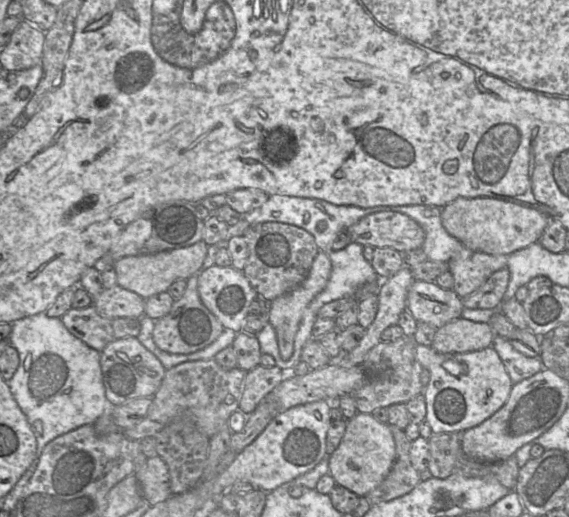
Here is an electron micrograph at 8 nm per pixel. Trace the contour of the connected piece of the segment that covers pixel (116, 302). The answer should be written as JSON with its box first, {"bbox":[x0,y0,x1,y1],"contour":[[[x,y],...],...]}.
{"bbox":[92,285,145,319],"contour":[[[115,285],[111,288],[104,288],[97,297],[93,298],[92,305],[101,317],[107,319],[140,319],[144,315],[145,299]]]}

